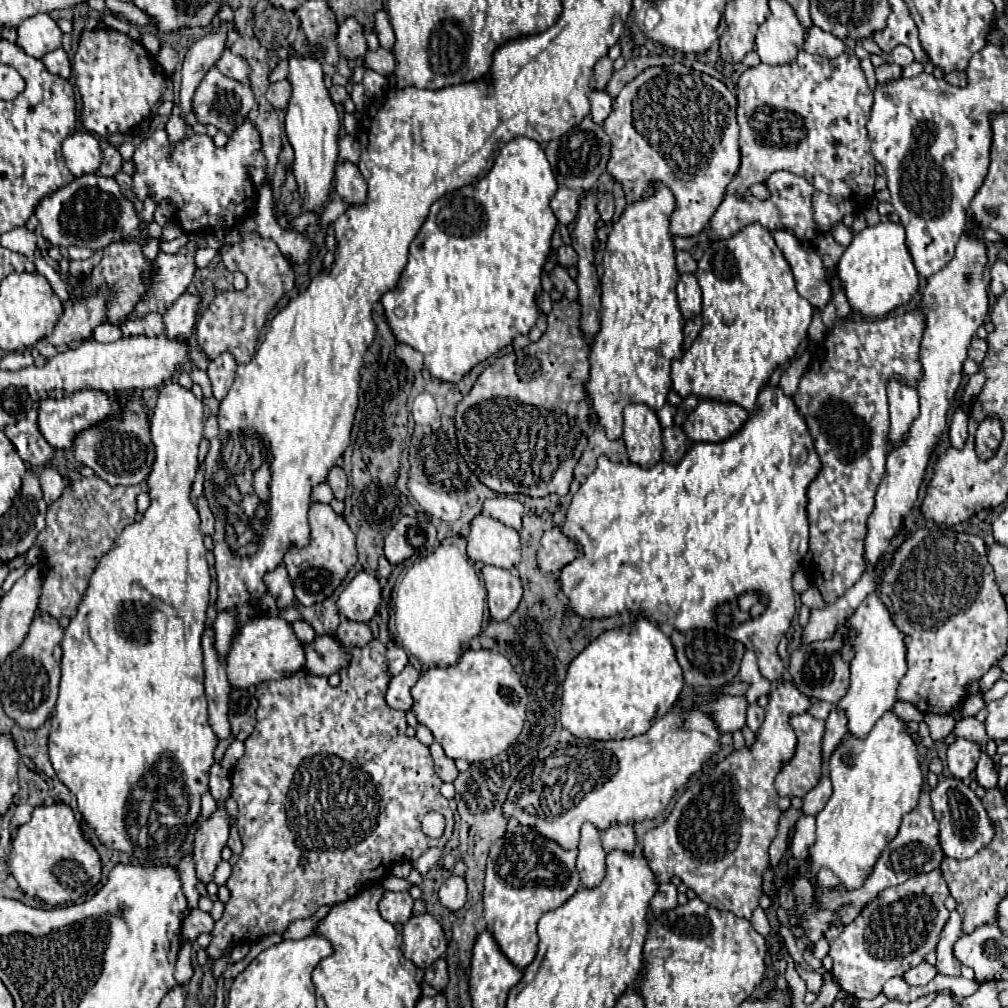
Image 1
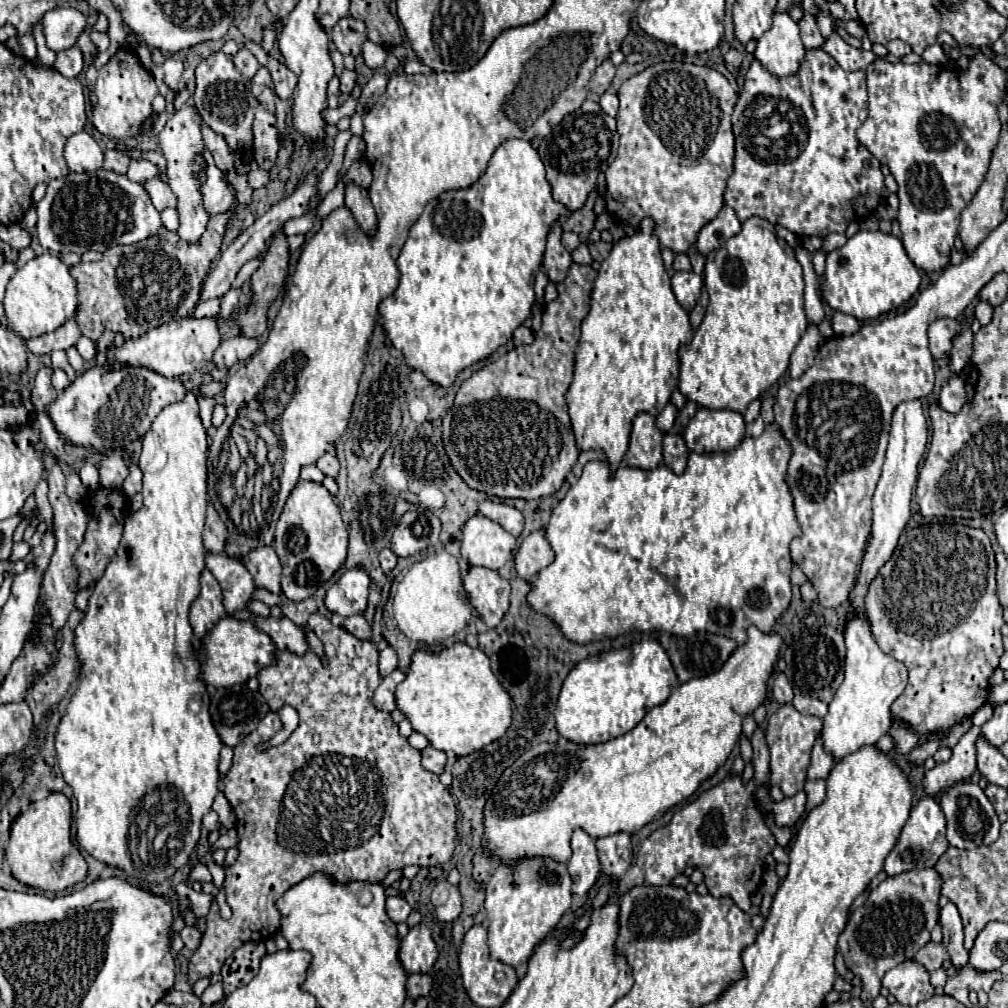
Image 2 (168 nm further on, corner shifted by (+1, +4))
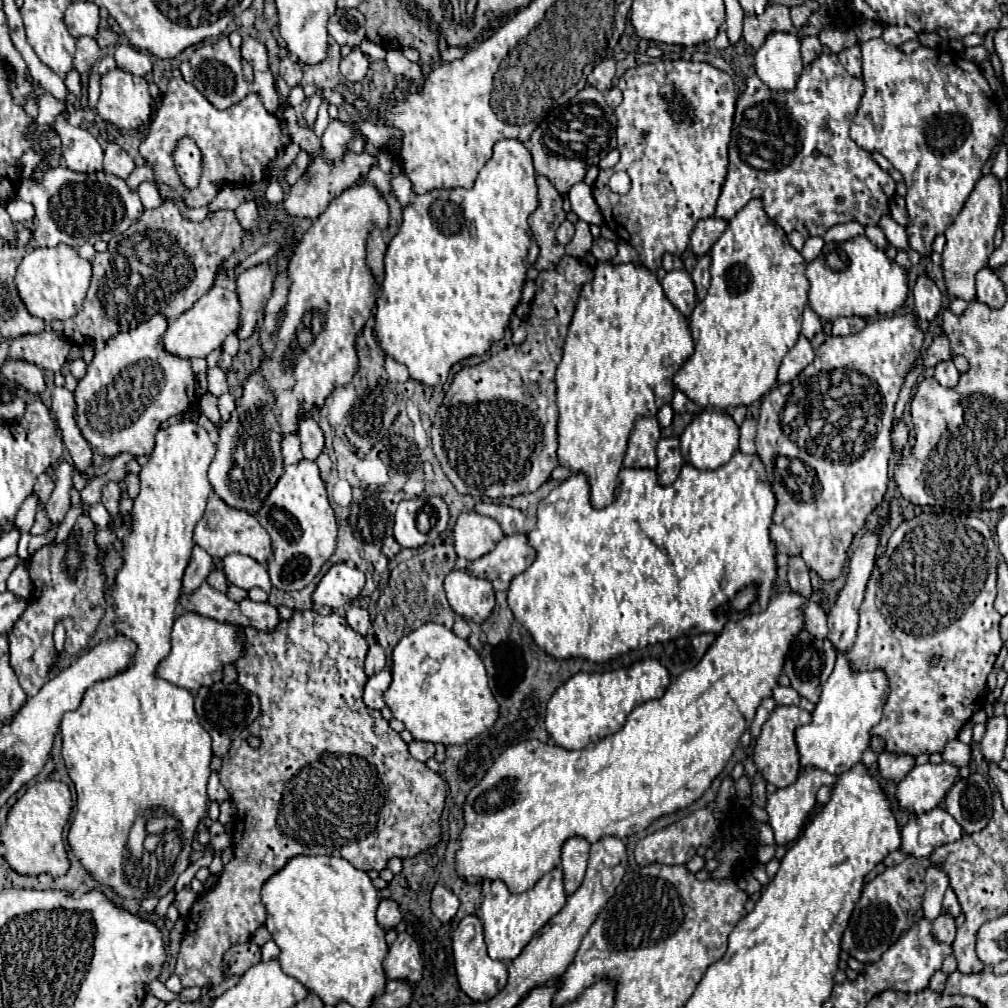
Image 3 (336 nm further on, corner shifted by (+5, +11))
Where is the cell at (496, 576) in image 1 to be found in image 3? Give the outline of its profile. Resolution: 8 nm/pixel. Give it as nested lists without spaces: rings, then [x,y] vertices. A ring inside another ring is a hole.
[[[454,569],[444,581],[450,607],[468,621],[482,623],[494,609],[494,589],[484,577],[476,577],[468,571]]]

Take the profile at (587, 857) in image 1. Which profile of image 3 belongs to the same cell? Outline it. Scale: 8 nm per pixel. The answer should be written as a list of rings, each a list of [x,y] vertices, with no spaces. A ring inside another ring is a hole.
[[[570,837],[562,847],[562,871],[564,871],[564,887],[568,895],[572,895],[572,891],[576,891],[576,887],[580,887],[584,879],[588,851],[590,851],[590,843],[584,837]]]

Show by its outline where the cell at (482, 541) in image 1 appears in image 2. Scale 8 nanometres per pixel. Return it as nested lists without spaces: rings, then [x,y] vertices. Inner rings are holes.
[[[476,514],[462,528],[460,552],[470,566],[484,566],[498,570],[508,560],[516,548],[516,538],[508,534],[498,522]]]

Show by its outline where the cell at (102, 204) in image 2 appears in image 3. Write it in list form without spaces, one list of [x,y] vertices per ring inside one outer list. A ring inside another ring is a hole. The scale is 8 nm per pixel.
[[[68,167],[48,169],[40,183],[26,179],[20,187],[22,201],[28,201],[36,209],[36,235],[32,231],[32,239],[38,237],[42,247],[56,247],[60,243],[78,247],[84,243],[94,245],[98,239],[110,241],[114,235],[124,233],[132,223],[140,221],[144,213],[144,205],[136,191],[132,191],[124,179],[108,175],[104,171],[98,173],[76,173]]]

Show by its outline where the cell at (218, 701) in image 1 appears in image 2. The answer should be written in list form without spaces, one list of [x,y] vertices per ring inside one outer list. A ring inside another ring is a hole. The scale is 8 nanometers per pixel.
[[[206,568],[200,576],[200,594],[190,606],[190,626],[194,630],[194,638],[200,642],[200,638],[220,620],[226,616],[224,604],[222,604],[222,590],[212,572]]]

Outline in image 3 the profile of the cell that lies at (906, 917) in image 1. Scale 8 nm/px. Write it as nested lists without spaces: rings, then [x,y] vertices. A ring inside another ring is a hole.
[[[906,857],[902,863],[886,867],[884,873],[874,877],[864,887],[842,937],[842,949],[850,957],[862,963],[876,963],[888,947],[892,947],[918,919],[924,917],[922,901],[926,891],[924,877],[928,867],[928,857]]]

